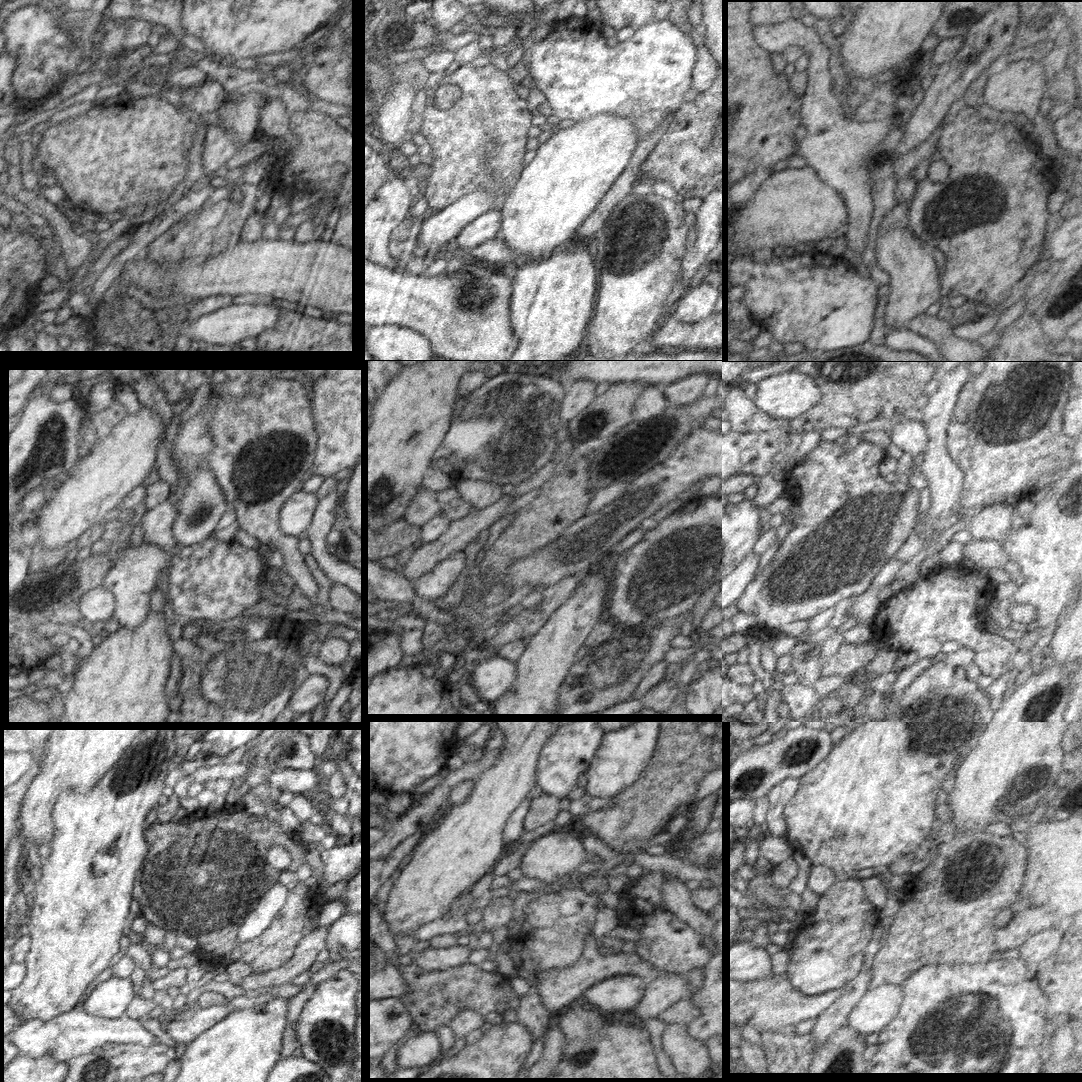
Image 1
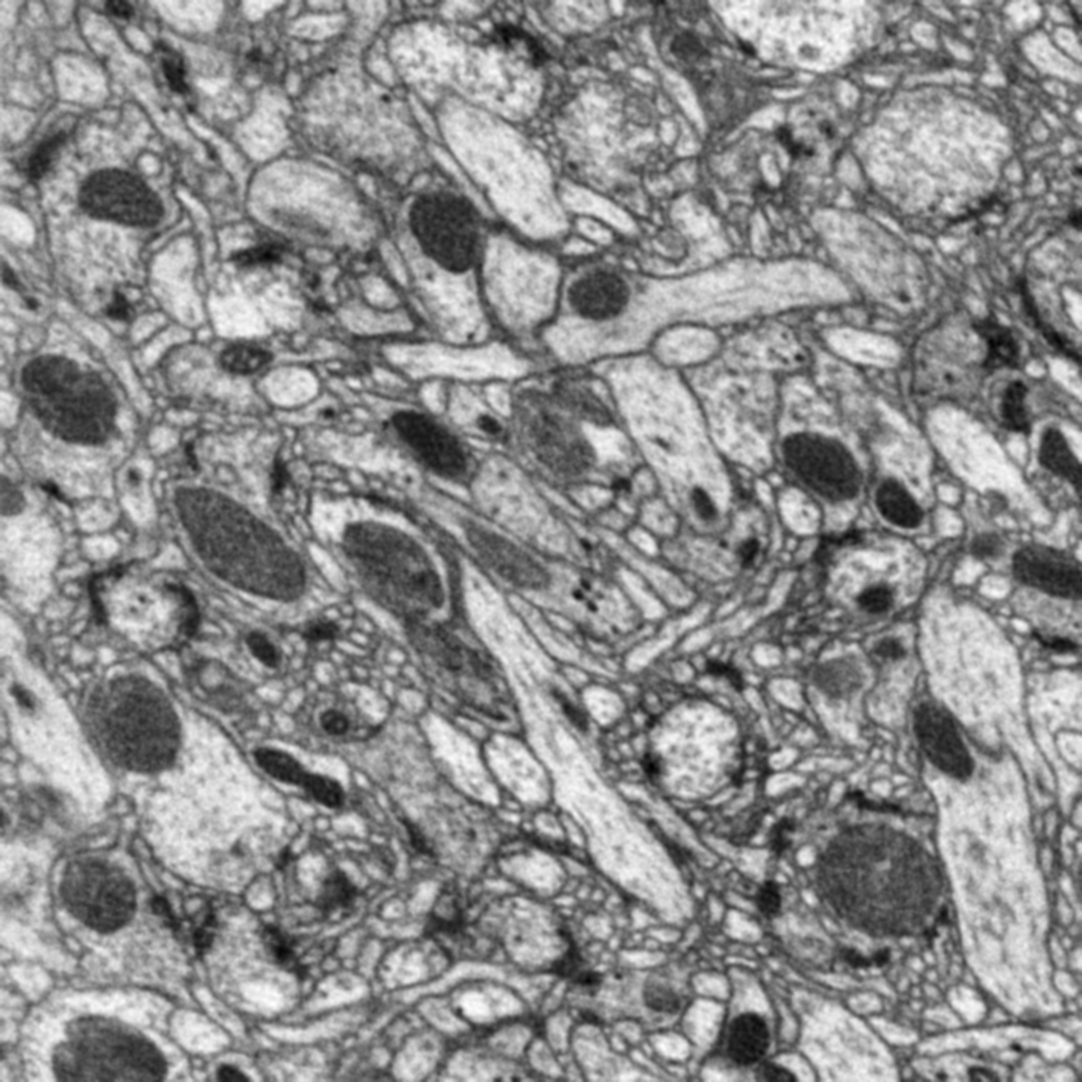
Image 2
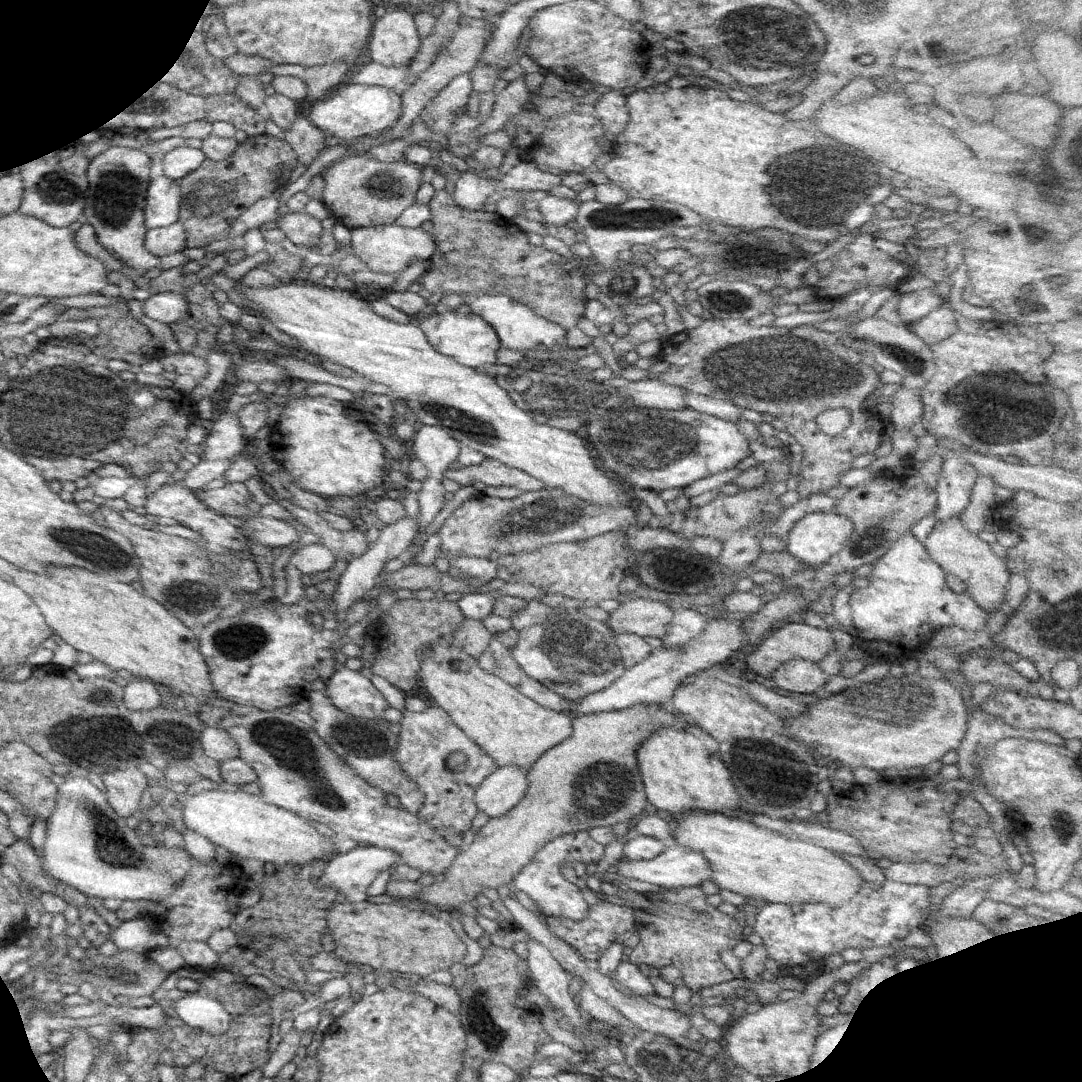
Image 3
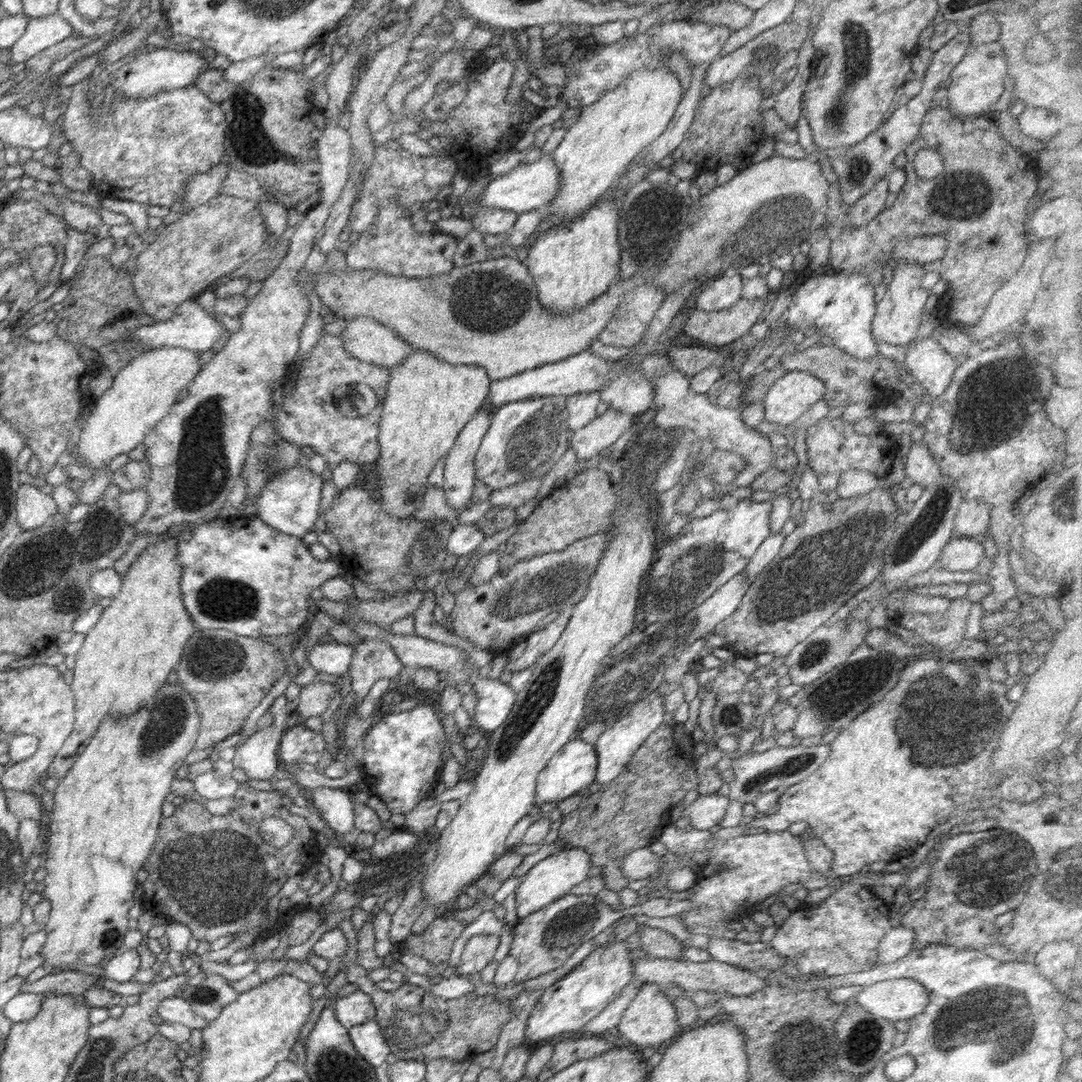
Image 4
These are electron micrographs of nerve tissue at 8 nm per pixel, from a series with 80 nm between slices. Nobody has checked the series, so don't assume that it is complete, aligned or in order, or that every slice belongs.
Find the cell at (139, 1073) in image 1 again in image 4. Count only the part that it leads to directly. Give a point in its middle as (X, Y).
(90, 1079)

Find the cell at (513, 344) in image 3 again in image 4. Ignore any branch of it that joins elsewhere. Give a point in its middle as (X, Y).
(614, 746)

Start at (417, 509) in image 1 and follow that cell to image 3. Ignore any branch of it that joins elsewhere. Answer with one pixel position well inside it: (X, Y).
(471, 637)

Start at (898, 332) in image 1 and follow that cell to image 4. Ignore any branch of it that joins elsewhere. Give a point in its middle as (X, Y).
(929, 366)

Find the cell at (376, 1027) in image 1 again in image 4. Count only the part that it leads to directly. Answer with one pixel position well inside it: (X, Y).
(366, 1040)

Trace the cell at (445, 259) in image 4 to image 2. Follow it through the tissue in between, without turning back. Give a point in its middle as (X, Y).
(708, 245)

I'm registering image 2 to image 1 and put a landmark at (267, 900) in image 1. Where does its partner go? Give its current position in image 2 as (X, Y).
(819, 898)

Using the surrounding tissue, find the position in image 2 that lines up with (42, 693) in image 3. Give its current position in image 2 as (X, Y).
(1070, 628)

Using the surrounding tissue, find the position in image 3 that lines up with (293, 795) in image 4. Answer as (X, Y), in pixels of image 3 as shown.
(192, 456)

